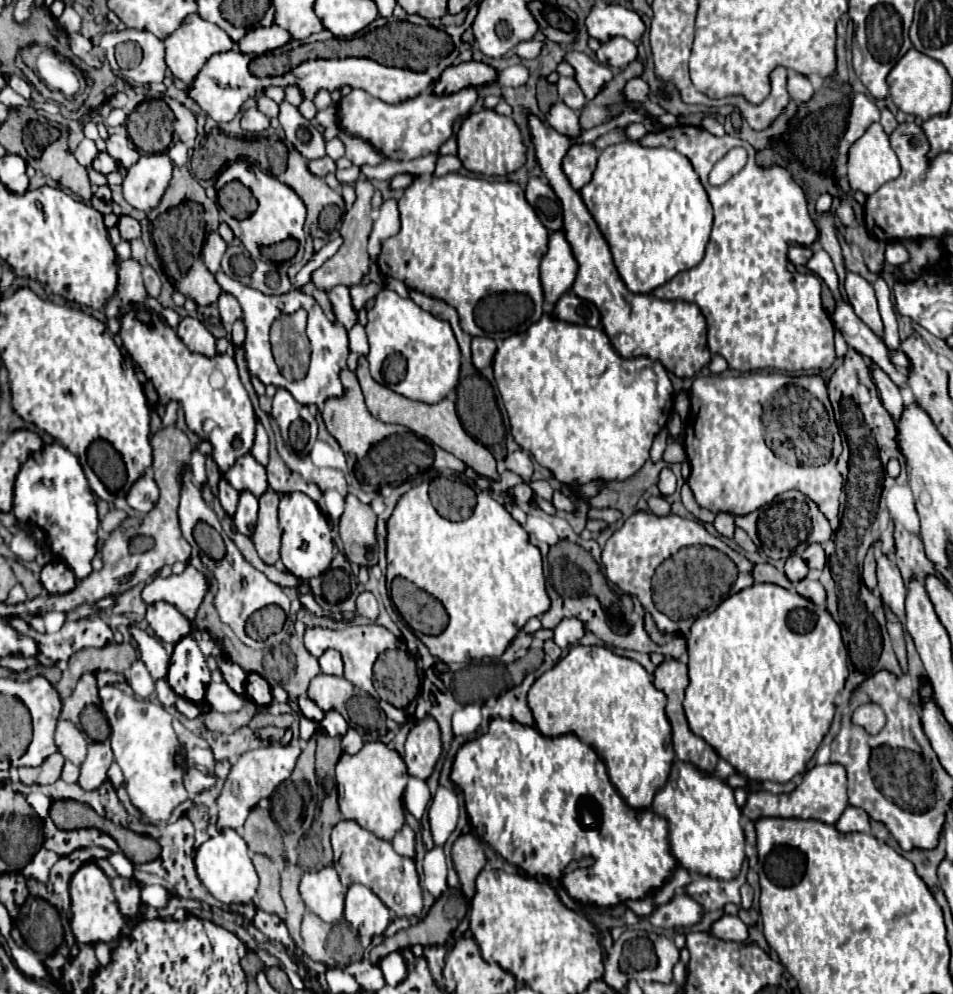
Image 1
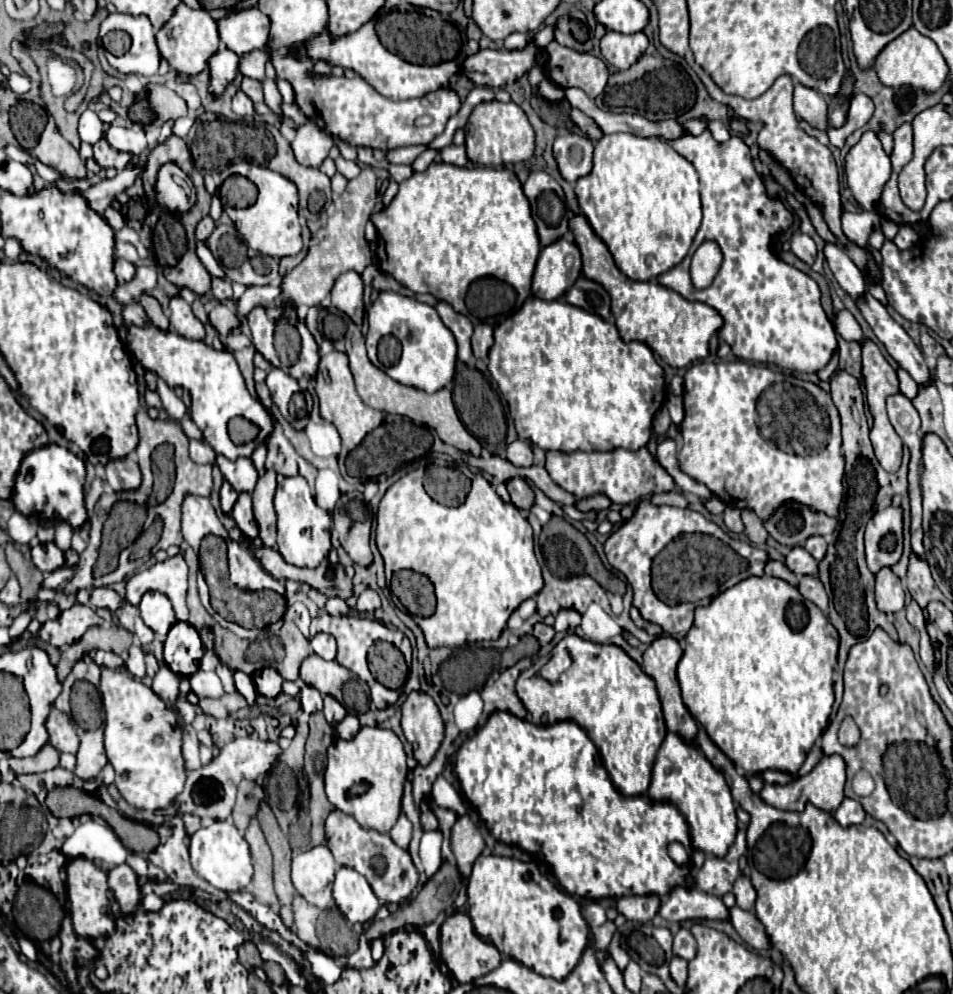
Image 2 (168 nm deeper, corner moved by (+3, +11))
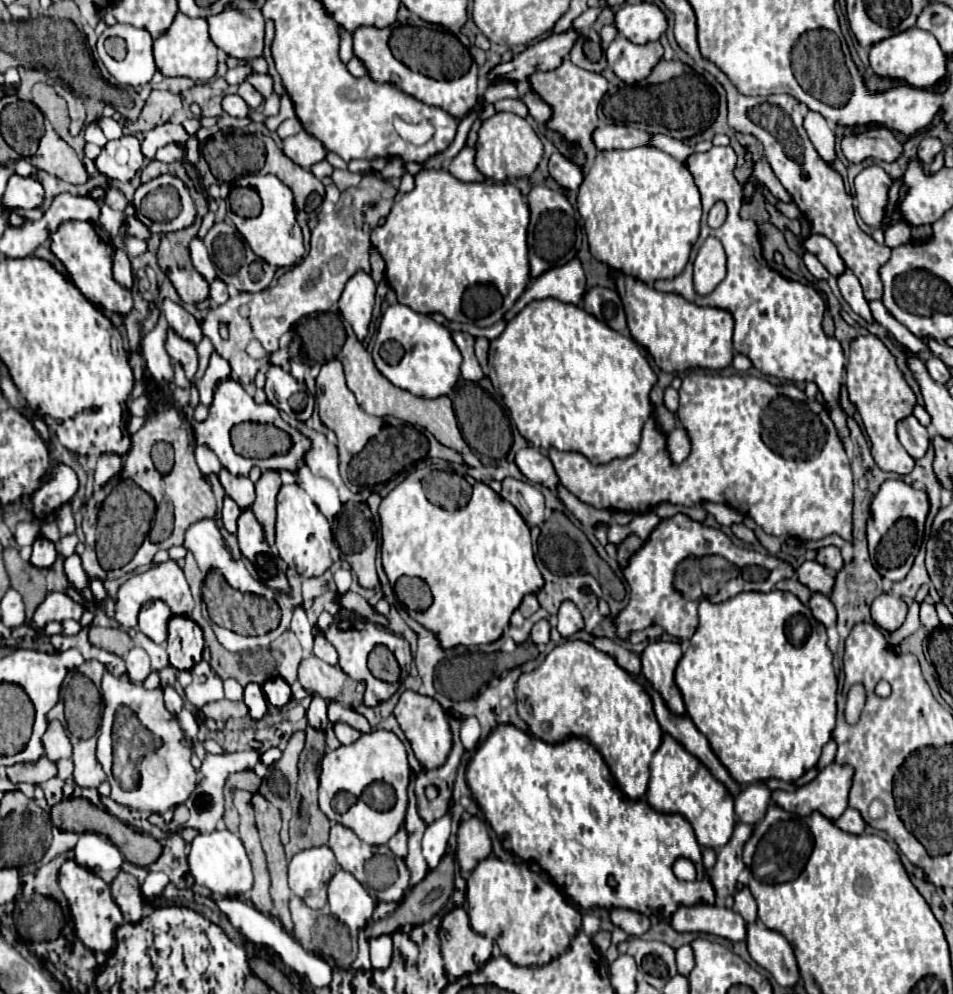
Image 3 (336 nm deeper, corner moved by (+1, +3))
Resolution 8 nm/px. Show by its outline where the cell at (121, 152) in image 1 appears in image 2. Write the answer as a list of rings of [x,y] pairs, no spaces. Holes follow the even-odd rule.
[[[137,123],[131,128],[111,124],[105,132],[105,138],[119,152],[129,152],[133,156],[141,156],[147,150],[144,127]]]

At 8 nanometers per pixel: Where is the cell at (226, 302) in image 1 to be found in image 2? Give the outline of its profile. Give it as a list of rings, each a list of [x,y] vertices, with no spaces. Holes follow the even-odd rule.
[[[213,278],[213,296],[217,300],[231,300],[233,298],[233,288],[231,282],[227,282],[225,278]]]

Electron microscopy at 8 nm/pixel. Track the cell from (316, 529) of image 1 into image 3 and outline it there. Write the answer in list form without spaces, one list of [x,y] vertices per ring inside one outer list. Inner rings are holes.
[[[297,484],[281,486],[281,490],[277,494],[275,546],[279,550],[279,556],[287,562],[287,566],[291,570],[297,570],[305,578],[321,576],[333,564],[333,558],[331,558],[331,550],[333,550],[331,526],[329,526],[327,518],[319,512],[315,502],[309,498],[309,494]]]

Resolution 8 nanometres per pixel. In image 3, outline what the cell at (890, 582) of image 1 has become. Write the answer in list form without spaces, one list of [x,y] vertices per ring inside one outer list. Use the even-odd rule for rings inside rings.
[[[881,594],[871,606],[871,616],[879,628],[895,632],[905,622],[907,604],[893,594]]]

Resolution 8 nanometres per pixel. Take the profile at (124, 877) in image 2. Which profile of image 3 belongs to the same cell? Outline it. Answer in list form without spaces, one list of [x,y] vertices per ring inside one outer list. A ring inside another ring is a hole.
[[[119,872],[119,876],[111,882],[111,894],[117,906],[123,912],[125,922],[139,922],[143,910],[143,898],[139,890],[139,882],[135,876]]]

